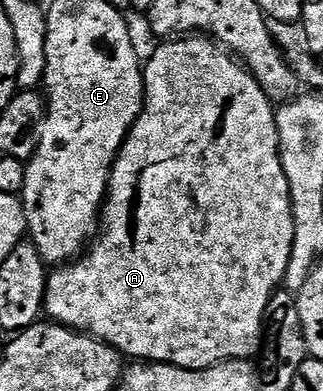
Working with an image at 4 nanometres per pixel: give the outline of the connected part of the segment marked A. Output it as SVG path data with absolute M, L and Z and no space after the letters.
M183 35L178 39L167 39L159 43L159 46L152 51L151 58L148 61L146 58L145 64L143 65L143 110L139 112L139 117L133 123L131 132L124 139L119 157L115 160L115 166L111 169L111 181L107 185L107 200L103 202L101 220L97 226L97 236L88 244L82 255L76 257L74 261L68 264L58 266L48 276L47 294L43 300L45 313L50 320L56 321L58 325L68 325L69 328L76 329L79 333L88 333L90 337L96 337L97 340L104 341L109 347L116 349L117 352L123 354L124 358L134 359L139 363L162 363L164 365L172 365L173 367L181 367L182 369L208 369L214 365L220 365L223 361L251 359L260 352L263 334L263 316L266 313L269 301L281 289L281 286L284 284L282 281L287 277L287 268L290 267L291 260L296 256L293 251L294 234L295 224L293 223L293 207L291 206L289 179L285 175L283 158L279 151L277 109L271 98L265 95L261 83L257 83L257 79L247 70L247 66L234 53L224 49L218 41L206 35Z

